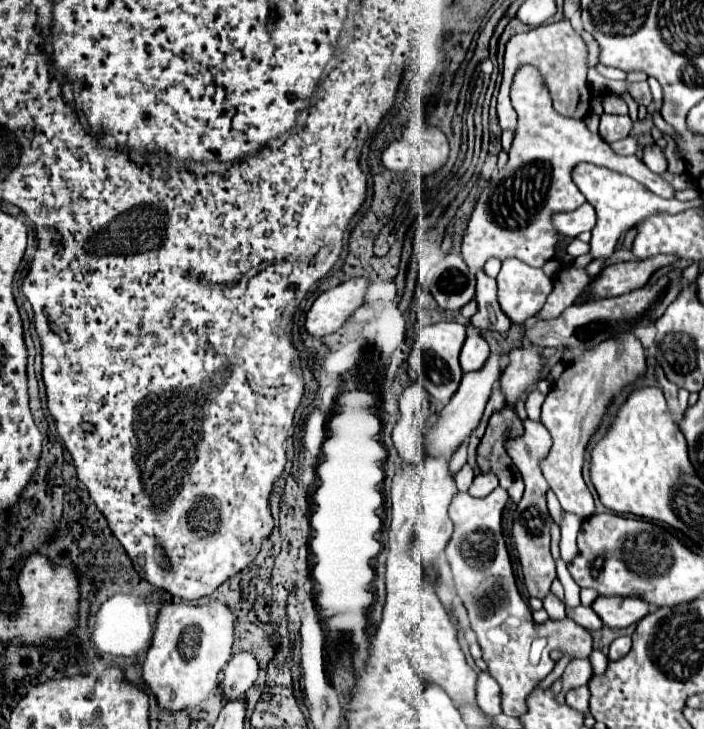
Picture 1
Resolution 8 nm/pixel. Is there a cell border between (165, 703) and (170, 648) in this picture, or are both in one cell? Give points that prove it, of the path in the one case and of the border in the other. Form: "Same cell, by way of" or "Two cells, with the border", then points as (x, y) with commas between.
Same cell, by way of (156, 661)

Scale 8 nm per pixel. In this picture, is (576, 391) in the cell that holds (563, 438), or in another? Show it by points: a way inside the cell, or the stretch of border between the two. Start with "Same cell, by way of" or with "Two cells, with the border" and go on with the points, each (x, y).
Same cell, by way of (570, 420)

